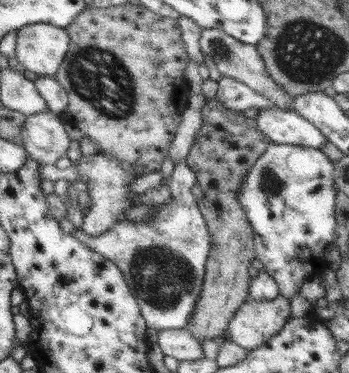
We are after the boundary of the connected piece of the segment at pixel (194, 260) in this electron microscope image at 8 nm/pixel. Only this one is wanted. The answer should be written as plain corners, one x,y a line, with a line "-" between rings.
182,159
174,165
173,173
169,176
172,199
167,204
154,206
154,212
148,220
119,220
97,237
87,235
81,228
71,233
117,265
139,305
148,329
186,329
201,296
212,239
192,194
192,185
195,184
195,172

